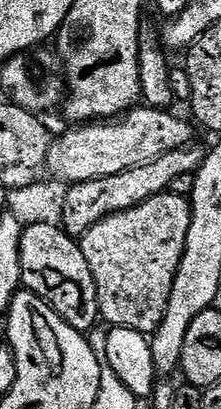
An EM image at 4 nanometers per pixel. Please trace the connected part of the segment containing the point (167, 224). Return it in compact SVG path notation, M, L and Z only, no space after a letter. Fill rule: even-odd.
M167 192L144 200L144 204L136 208L128 208L124 212L108 216L92 224L92 228L88 228L88 232L81 235L80 245L84 260L88 260L88 268L92 268L92 276L96 280L98 312L101 321L107 322L107 327L132 328L147 336L153 335L154 331L160 328L164 312L168 308L168 296L172 296L172 284L184 256L189 227L189 197Z

